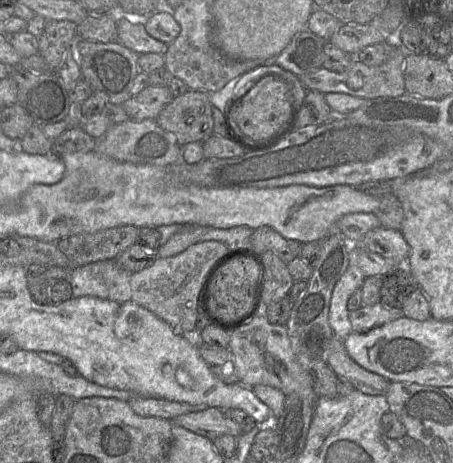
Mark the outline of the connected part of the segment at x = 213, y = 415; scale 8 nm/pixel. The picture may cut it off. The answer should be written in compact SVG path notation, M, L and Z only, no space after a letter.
M215 407L182 414L170 421L172 424L181 426L211 441L222 435L230 435L238 438L243 434L242 428L238 423L226 418L222 410Z

